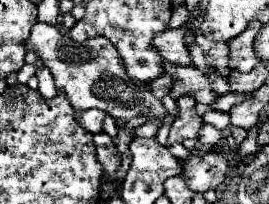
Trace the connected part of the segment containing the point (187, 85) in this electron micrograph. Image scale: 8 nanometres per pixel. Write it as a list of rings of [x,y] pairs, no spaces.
[[[163,59],[163,63],[165,63],[165,73],[173,77],[173,83],[171,83],[171,97],[173,97],[173,99],[179,99],[181,95],[193,95],[199,103],[207,103],[207,105],[215,103],[217,97],[213,95],[207,77],[205,77],[199,69],[195,69],[195,67],[191,67],[191,65],[189,65],[189,67],[177,67],[177,65],[173,65],[173,63],[167,63],[165,59]]]

